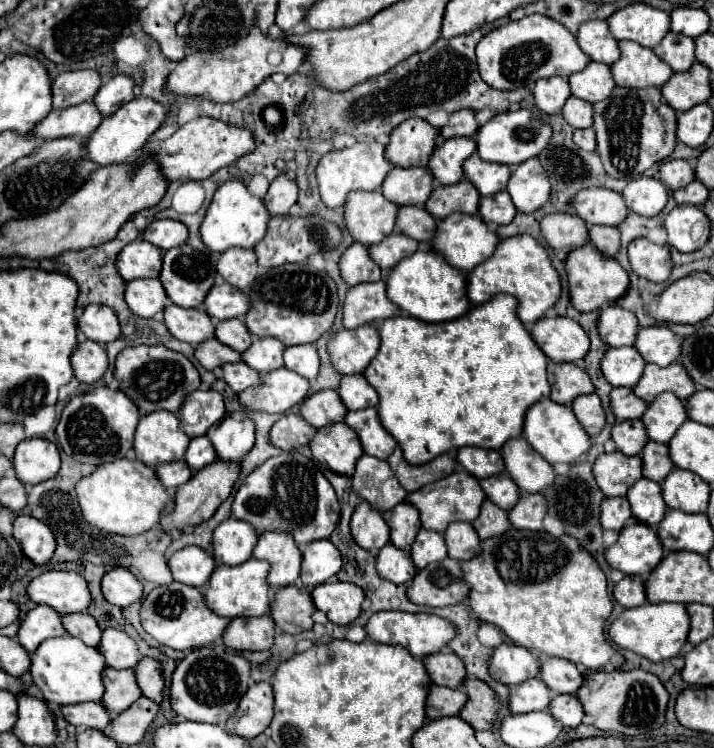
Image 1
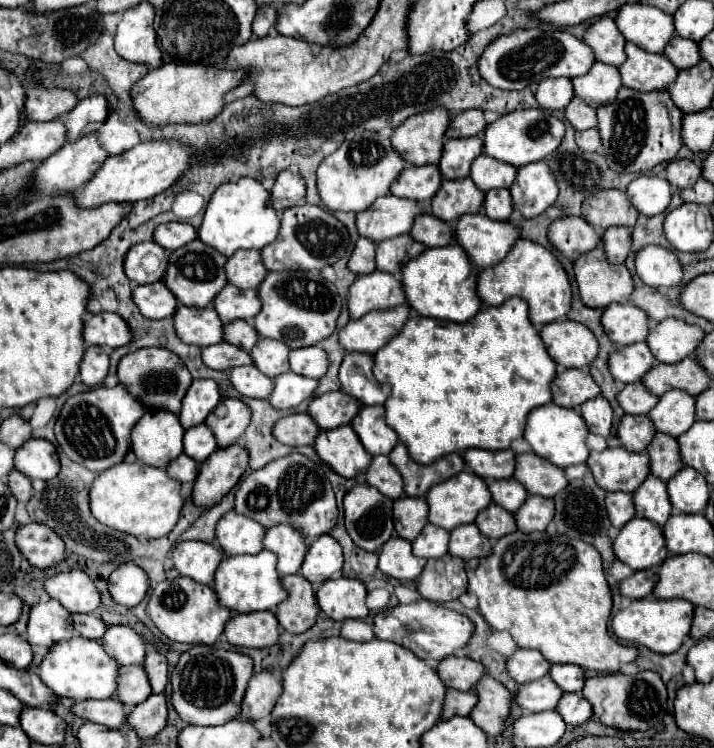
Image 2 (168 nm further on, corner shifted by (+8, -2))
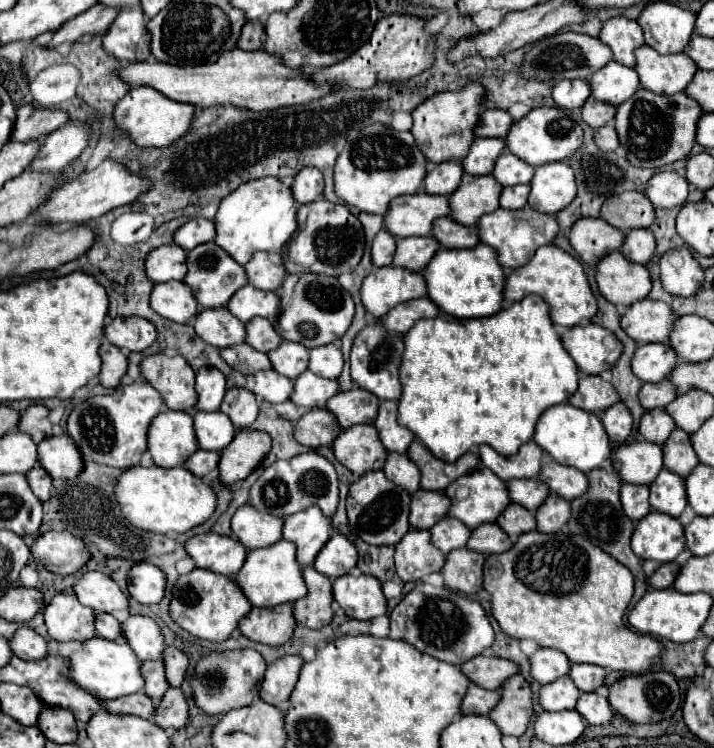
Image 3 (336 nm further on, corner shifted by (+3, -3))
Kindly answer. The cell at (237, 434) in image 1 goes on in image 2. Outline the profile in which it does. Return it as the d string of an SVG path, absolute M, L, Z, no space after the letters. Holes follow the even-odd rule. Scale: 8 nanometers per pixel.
M223 398L221 408L225 408L223 416L217 416L215 412L211 412L205 420L207 426L213 428L215 438L219 442L221 448L235 444L241 434L245 432L245 428L249 426L251 420L251 410L249 406L239 400L239 398Z

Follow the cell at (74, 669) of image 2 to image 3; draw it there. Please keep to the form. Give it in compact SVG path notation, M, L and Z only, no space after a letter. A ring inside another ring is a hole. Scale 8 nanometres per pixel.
M92 637L84 641L84 647L80 651L74 651L68 657L68 675L74 685L88 691L96 699L118 699L130 693L136 693L144 689L144 681L140 675L140 661L134 657L134 651L126 643L106 641L100 637Z

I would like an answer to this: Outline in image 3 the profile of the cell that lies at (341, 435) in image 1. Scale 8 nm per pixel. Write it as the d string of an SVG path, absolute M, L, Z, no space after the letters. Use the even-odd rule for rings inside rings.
M352 425L344 429L332 445L336 459L354 475L382 469L388 451L378 441L374 425Z

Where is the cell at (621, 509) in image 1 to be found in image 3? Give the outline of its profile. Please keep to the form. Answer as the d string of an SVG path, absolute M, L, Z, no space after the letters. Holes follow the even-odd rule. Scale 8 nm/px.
M624 483L620 489L620 503L622 503L622 511L626 517L630 517L632 521L642 519L650 511L648 487Z

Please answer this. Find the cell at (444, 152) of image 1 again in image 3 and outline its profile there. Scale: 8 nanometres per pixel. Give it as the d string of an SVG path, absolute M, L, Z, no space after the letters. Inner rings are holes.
M474 139L468 155L460 161L468 175L488 175L498 153L504 151L504 139Z

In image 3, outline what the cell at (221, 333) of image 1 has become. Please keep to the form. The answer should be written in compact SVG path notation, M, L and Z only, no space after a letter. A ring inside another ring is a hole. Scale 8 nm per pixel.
M254 317L246 323L246 343L252 345L256 351L268 353L276 349L282 343L282 339L278 337L278 333L274 333L274 327L268 319Z

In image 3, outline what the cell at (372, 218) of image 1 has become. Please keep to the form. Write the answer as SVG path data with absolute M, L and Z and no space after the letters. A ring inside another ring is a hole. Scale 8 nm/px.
M418 193L410 197L396 197L384 215L384 229L394 237L430 235L432 221L448 215L448 199Z

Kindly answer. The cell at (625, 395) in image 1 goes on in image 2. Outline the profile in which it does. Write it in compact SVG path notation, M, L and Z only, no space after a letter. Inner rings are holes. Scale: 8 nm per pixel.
M641 382L627 384L619 392L619 404L627 414L649 414L651 408L657 404L657 398L653 392L649 392Z

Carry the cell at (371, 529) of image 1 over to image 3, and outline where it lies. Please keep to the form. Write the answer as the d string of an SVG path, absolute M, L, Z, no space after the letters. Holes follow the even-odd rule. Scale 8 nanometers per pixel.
M370 471L364 473L356 483L350 485L350 493L346 499L346 511L352 531L370 545L396 545L406 531L408 525L408 509L410 495L404 489L398 489L392 481L384 477L382 471Z

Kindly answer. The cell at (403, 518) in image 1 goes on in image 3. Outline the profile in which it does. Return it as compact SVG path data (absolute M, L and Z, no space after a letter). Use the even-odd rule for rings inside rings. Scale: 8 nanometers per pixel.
M422 491L412 493L410 501L410 527L412 529L430 529L436 521L446 517L450 499L440 491Z

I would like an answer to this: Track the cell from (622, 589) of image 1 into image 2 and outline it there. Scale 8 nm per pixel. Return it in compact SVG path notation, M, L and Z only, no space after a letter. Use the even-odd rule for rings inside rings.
M639 570L633 576L621 580L621 594L627 598L645 598L653 592L655 584L659 582L657 572L653 570Z

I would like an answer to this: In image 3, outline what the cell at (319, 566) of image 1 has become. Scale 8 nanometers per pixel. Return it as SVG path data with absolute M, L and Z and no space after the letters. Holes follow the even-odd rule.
M334 533L322 547L322 551L316 555L314 569L318 573L326 573L326 577L340 577L356 565L356 559L358 553L354 543L348 537Z

